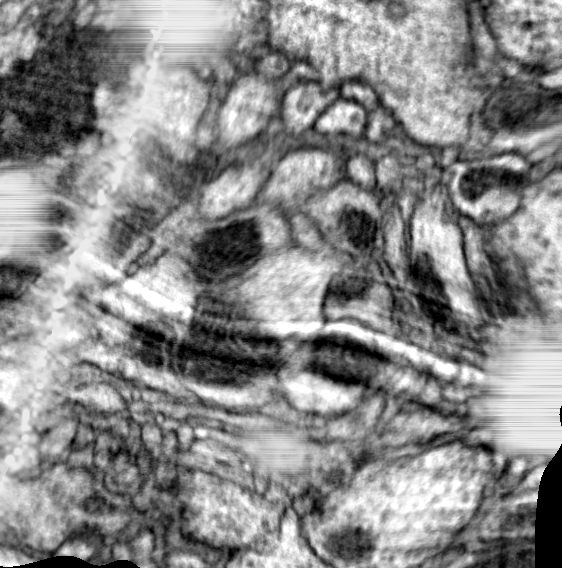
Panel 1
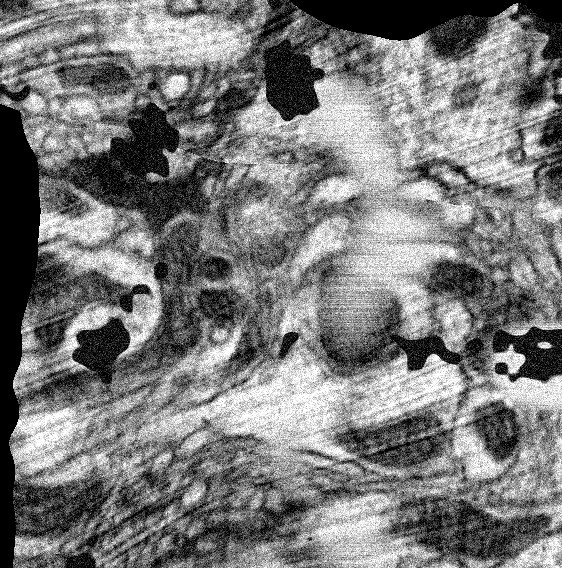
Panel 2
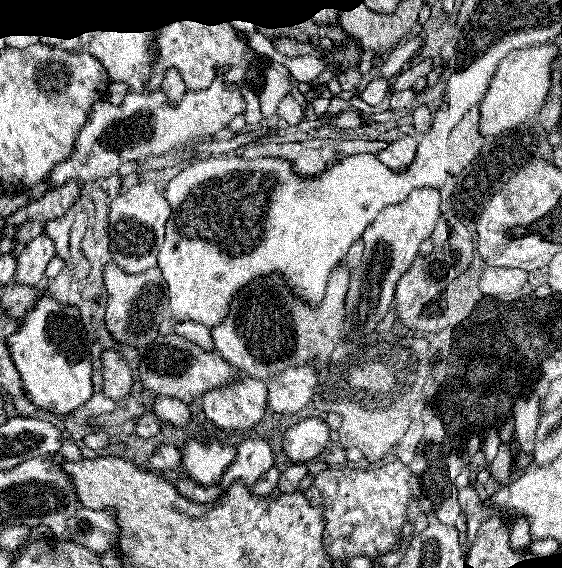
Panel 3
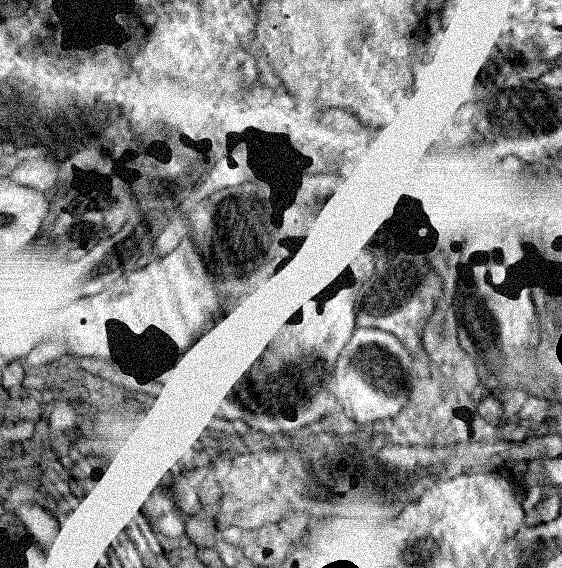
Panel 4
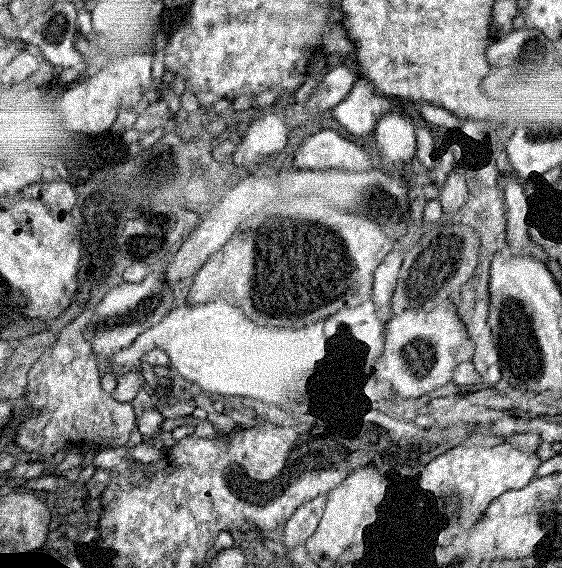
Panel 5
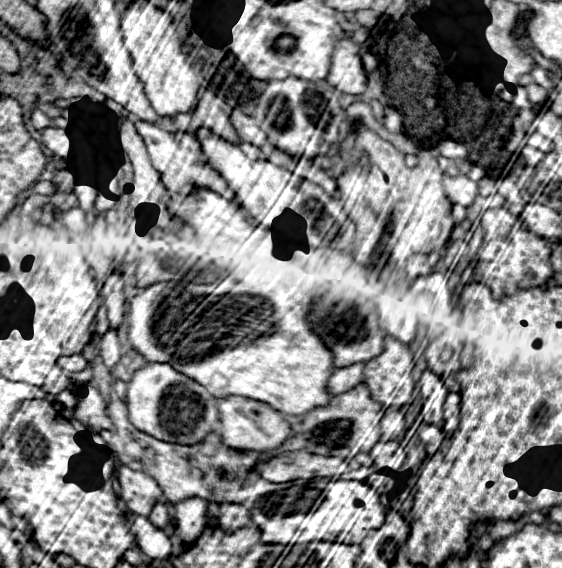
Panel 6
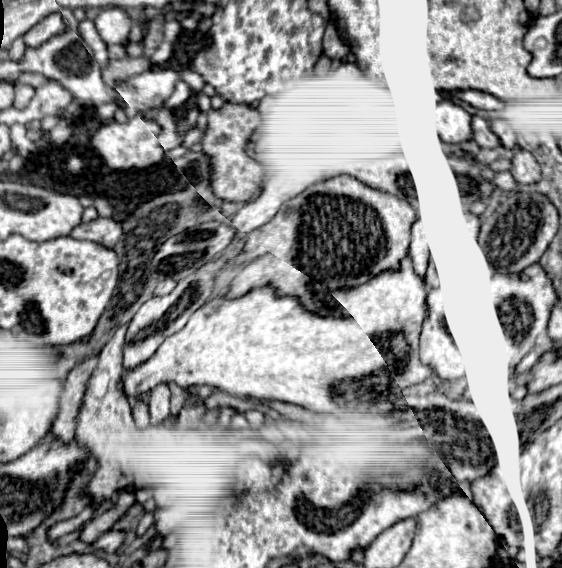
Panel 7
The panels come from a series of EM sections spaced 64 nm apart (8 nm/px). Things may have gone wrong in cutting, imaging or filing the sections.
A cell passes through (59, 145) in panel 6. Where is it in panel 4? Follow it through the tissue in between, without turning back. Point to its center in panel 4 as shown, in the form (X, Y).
(65, 418)

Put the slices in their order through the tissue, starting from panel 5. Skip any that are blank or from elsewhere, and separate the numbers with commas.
5, 7, 2, 4, 3, 1, 6

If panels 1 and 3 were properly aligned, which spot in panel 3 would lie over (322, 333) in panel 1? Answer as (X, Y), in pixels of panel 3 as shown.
(156, 253)

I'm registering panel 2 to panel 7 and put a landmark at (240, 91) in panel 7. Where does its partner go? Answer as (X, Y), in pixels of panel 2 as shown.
(260, 143)

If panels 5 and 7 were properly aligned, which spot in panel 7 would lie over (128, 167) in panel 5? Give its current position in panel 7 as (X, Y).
(177, 197)

